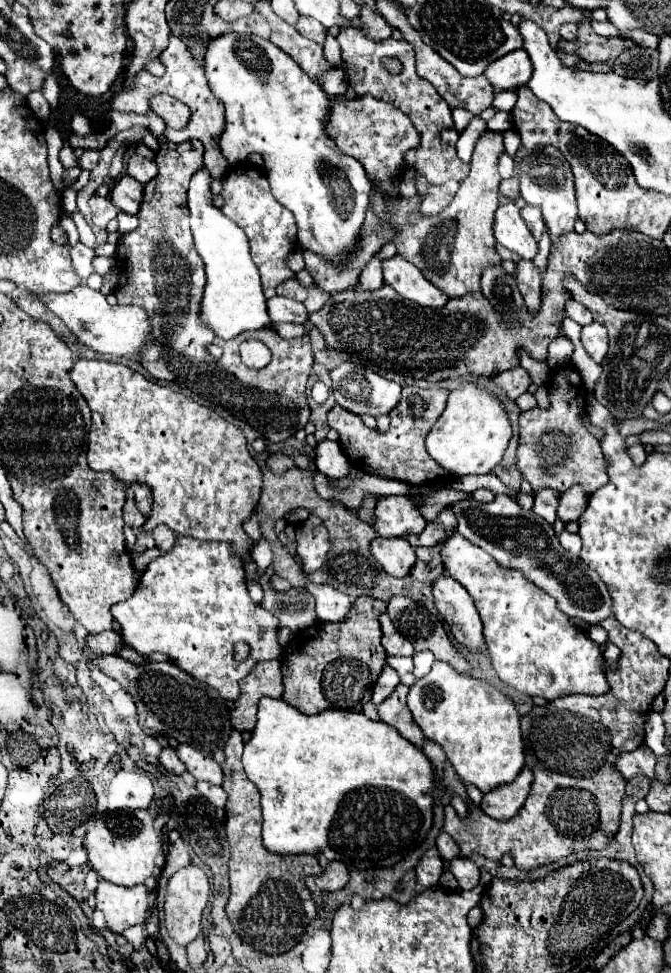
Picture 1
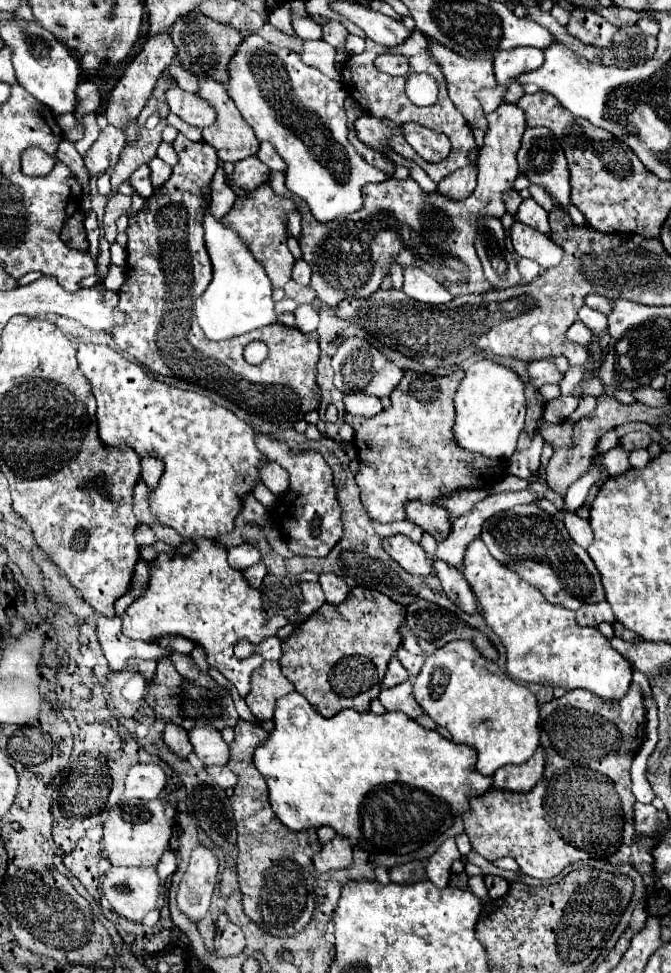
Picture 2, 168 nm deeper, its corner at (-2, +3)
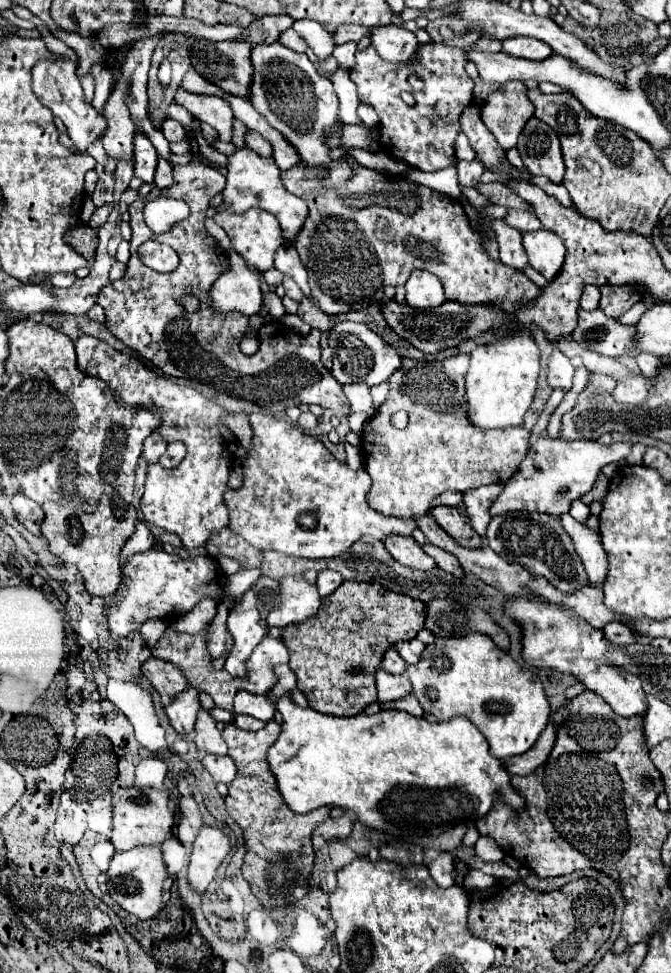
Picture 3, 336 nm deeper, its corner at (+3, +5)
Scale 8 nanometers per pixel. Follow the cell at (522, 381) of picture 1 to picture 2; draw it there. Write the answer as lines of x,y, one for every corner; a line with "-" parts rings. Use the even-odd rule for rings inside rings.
542,359
542,361
532,361
528,363
528,379
530,383
540,389
546,383
558,383
564,375
556,369
556,365
552,363
552,359

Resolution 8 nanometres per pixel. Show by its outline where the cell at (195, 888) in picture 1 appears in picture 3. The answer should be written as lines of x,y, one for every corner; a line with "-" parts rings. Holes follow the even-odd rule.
203,825
191,853
189,881
197,893
205,893
215,879
217,867
231,851
231,835
215,825

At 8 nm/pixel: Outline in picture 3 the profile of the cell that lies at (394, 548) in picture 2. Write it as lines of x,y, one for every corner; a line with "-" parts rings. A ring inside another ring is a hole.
393,535
385,539
385,549
403,565
419,571
429,571
435,567
435,561
421,549
421,545
415,543
413,537

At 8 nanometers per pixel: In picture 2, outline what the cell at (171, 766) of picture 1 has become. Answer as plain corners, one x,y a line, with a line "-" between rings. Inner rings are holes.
168,723
164,729
164,743
170,747
170,751
178,757
188,757
192,753
192,745
188,741
188,735
182,727

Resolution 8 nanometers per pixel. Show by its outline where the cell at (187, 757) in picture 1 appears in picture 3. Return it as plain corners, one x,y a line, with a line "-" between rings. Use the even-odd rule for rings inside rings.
199,709
195,723
195,743
205,753
227,755
227,743
221,737
221,731
215,727
217,721
209,715
207,709

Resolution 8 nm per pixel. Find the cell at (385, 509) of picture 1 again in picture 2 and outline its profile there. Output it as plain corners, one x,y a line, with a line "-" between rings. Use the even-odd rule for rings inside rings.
408,501
404,513
408,521
416,523
426,533
434,535
436,541
442,541
450,533
450,517
444,507
436,507
420,501

